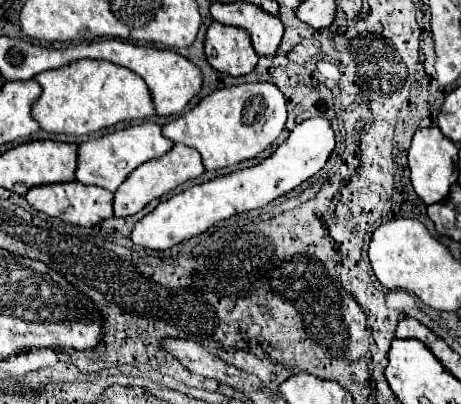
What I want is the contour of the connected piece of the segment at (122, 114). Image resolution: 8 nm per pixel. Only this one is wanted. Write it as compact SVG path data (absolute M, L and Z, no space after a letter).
M71 62L71 66L47 70L35 76L35 80L43 86L43 94L33 106L33 116L45 132L87 136L119 122L155 116L155 104L147 84L137 74L111 62Z

